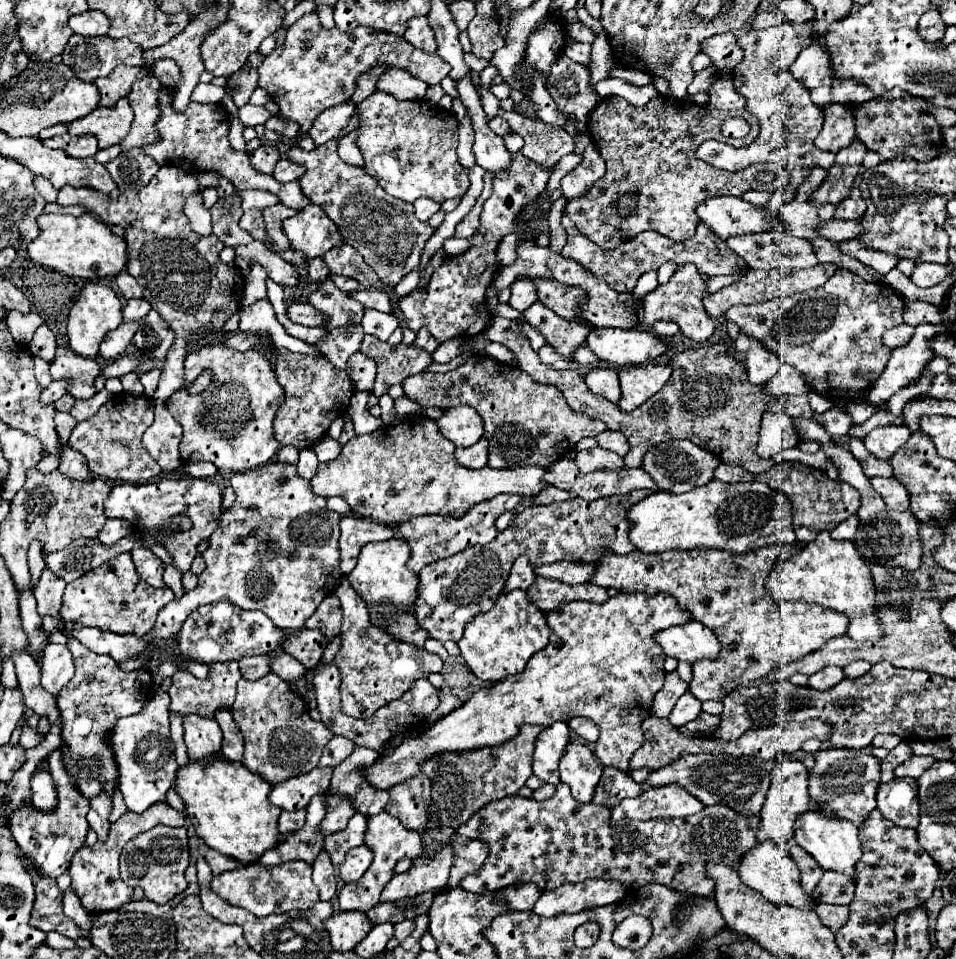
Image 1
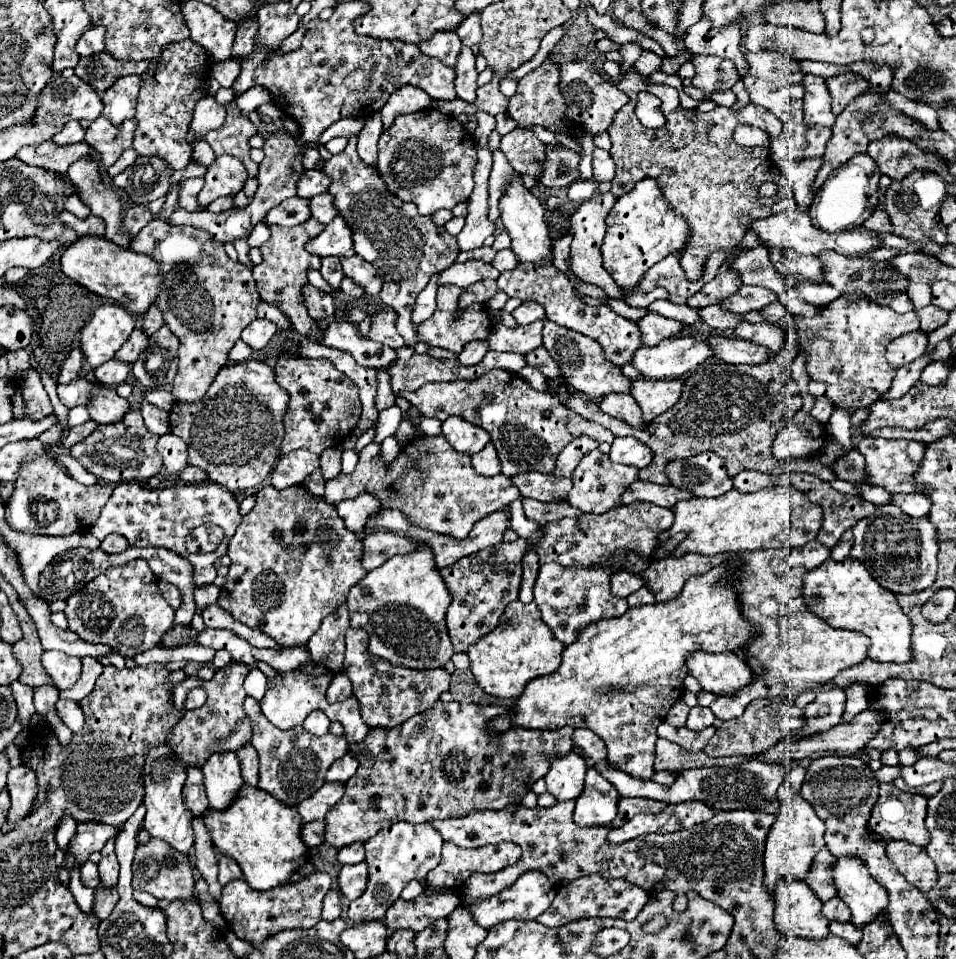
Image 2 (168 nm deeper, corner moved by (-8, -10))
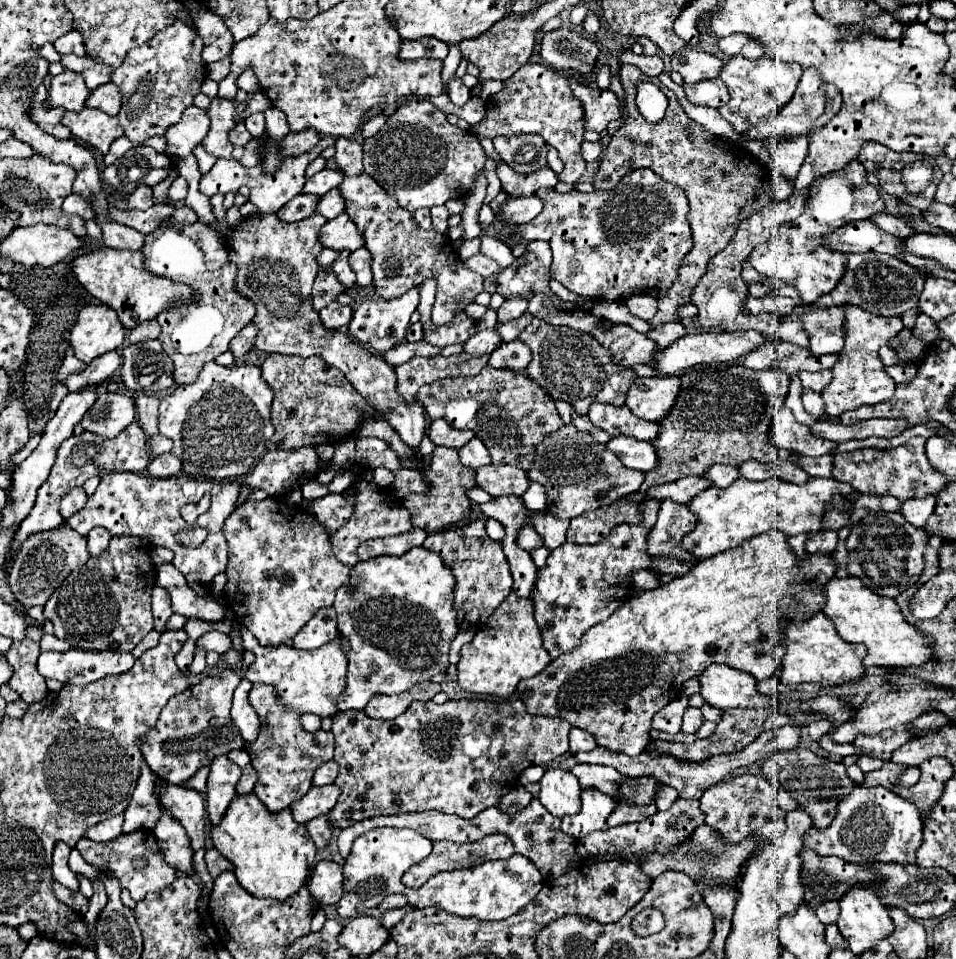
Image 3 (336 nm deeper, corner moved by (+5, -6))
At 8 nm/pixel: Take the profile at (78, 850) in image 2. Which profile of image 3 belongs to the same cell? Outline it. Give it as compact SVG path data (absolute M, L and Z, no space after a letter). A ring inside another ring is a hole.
M117 816L113 820L105 820L101 824L95 824L93 828L89 828L85 832L85 836L93 838L95 842L109 842L121 834L121 824L123 824L123 816Z

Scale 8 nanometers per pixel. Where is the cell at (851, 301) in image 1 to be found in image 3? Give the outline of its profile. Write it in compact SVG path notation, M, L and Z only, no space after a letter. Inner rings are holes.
M845 304L843 310L845 310L845 346L839 352L837 364L833 366L833 380L821 392L825 402L825 414L833 418L841 416L847 410L855 410L863 404L879 404L881 400L889 400L893 396L895 382L885 372L885 366L879 358L879 348L885 344L885 340L893 338L903 328L899 316L891 318L875 316L853 304Z

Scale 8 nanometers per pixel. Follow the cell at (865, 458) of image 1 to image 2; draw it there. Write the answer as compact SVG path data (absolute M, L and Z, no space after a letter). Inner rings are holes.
M850 450L844 458L838 458L832 466L834 474L840 480L848 480L848 482L862 482L866 480L866 472L864 472L864 460L862 454L858 450Z

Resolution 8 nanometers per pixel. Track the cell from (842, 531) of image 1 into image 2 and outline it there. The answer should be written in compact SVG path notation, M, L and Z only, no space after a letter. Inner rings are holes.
M846 530L846 532L842 534L842 538L838 540L838 544L832 548L832 554L830 554L830 558L834 558L834 560L844 560L844 558L848 558L852 544L854 544L852 530Z

